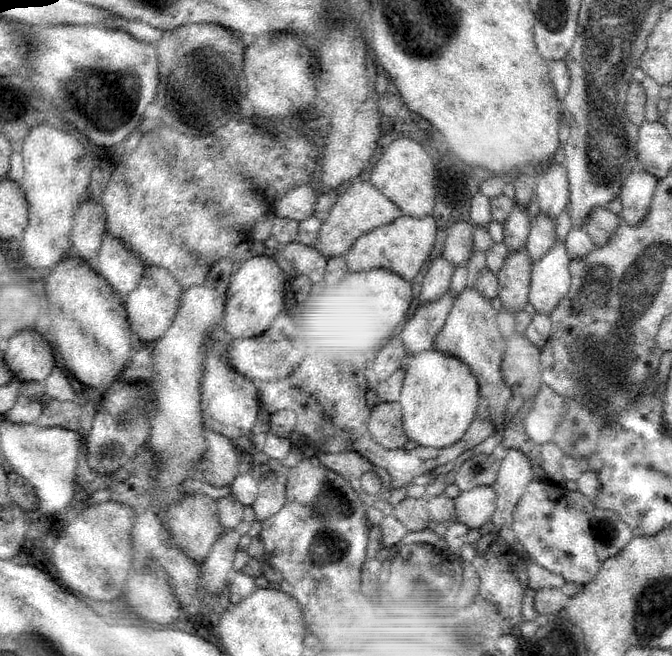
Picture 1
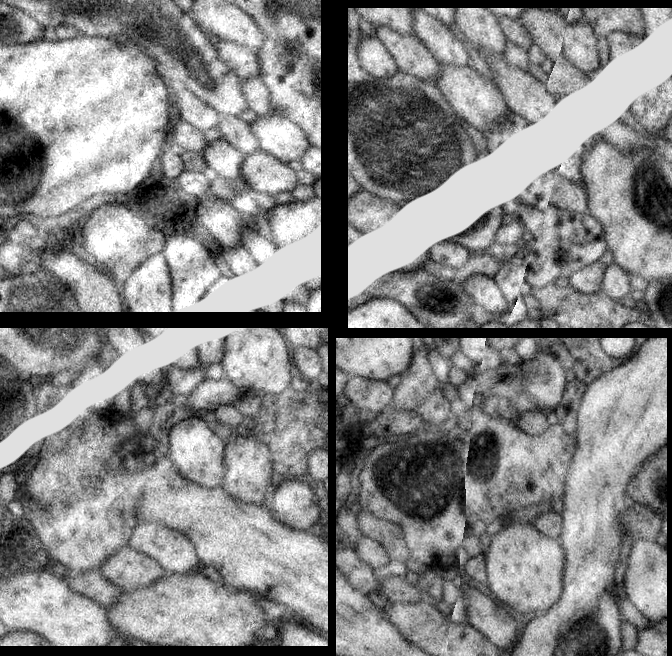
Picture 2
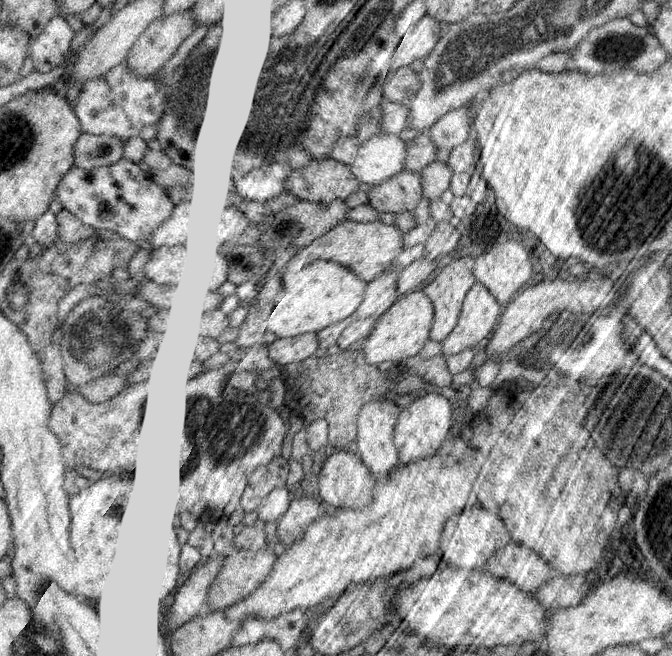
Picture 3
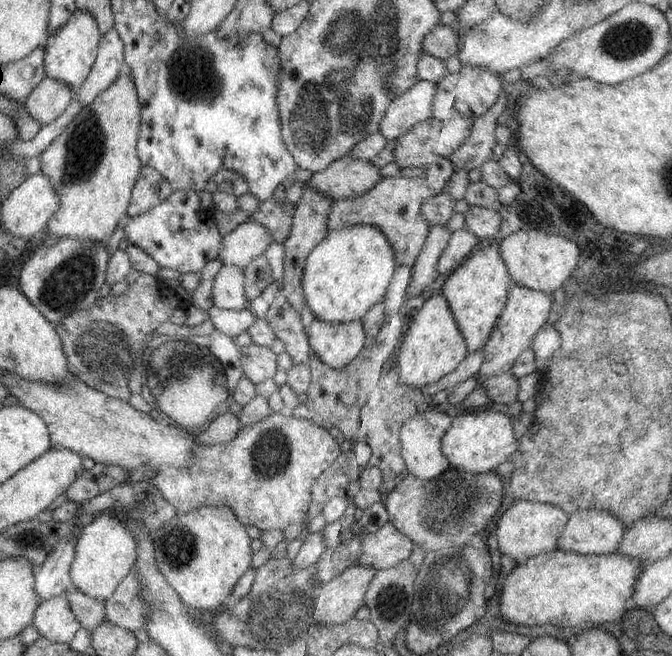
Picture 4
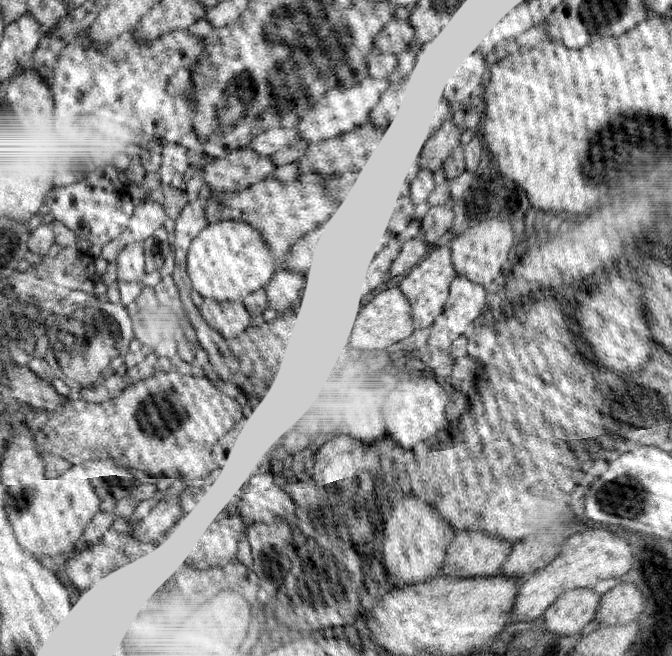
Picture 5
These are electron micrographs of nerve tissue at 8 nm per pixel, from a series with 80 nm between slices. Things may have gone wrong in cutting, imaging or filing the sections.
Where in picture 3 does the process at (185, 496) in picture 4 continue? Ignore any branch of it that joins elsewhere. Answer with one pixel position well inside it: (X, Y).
(199, 457)

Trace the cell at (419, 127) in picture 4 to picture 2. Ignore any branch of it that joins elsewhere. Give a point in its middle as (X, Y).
(265, 173)

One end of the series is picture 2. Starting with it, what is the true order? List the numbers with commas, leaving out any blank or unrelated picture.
2, 3, 1, 5, 4

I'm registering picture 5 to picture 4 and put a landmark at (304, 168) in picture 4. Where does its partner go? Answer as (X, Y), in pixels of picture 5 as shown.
(209, 154)

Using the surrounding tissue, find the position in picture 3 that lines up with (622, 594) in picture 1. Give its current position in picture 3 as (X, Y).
(35, 162)

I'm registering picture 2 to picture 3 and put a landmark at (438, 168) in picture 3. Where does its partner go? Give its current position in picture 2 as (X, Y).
(211, 145)

